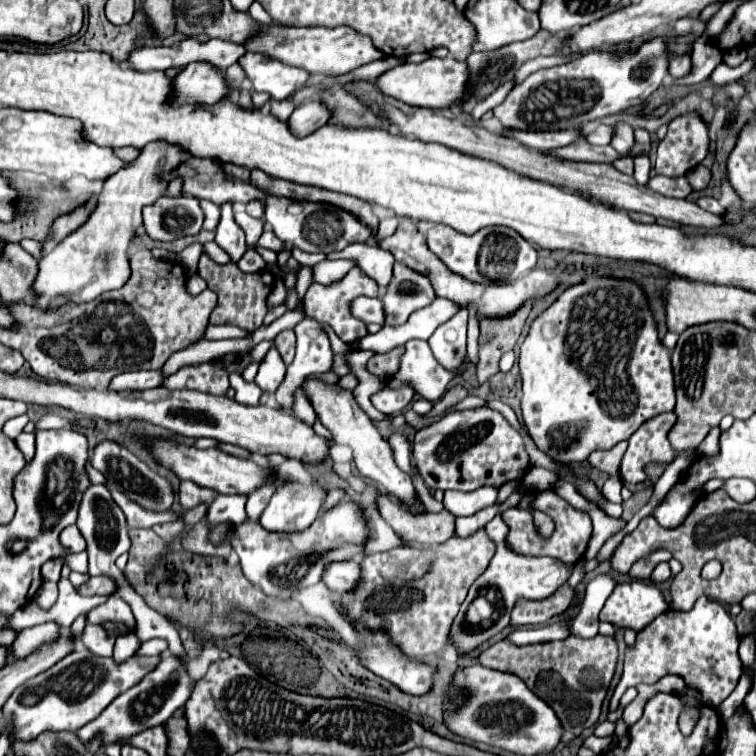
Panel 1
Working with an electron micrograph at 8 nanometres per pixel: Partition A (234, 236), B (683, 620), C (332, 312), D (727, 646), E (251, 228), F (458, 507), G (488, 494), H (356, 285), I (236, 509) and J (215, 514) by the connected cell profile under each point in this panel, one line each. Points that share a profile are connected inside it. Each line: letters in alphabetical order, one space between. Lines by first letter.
A
B D
C H
E
F G
I J

